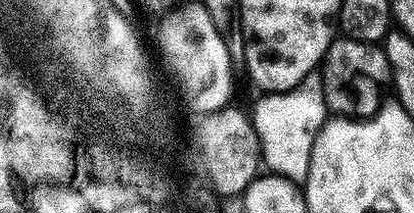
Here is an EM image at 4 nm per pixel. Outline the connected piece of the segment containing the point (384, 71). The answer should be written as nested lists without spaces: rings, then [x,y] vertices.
[[[338,36],[323,62],[323,84],[328,112],[350,119],[364,119],[373,116],[383,104],[381,85],[388,86],[393,80],[393,68],[384,48],[371,41],[357,41],[354,37]]]

